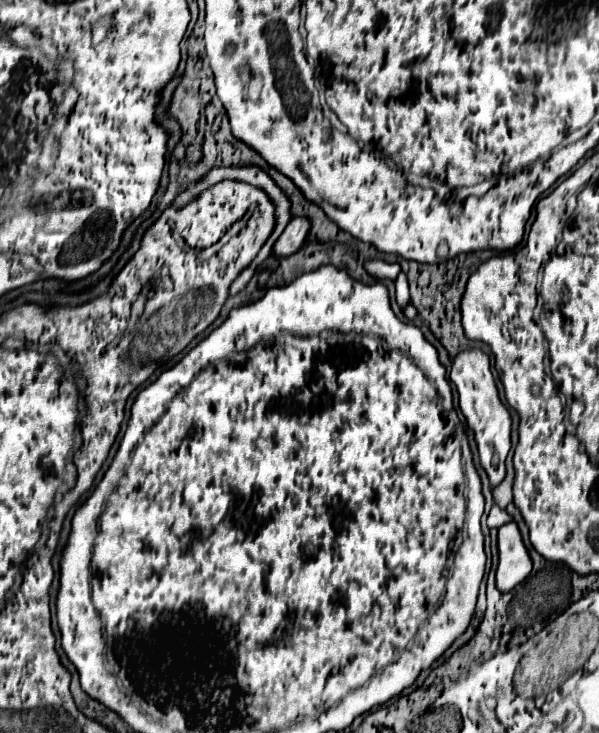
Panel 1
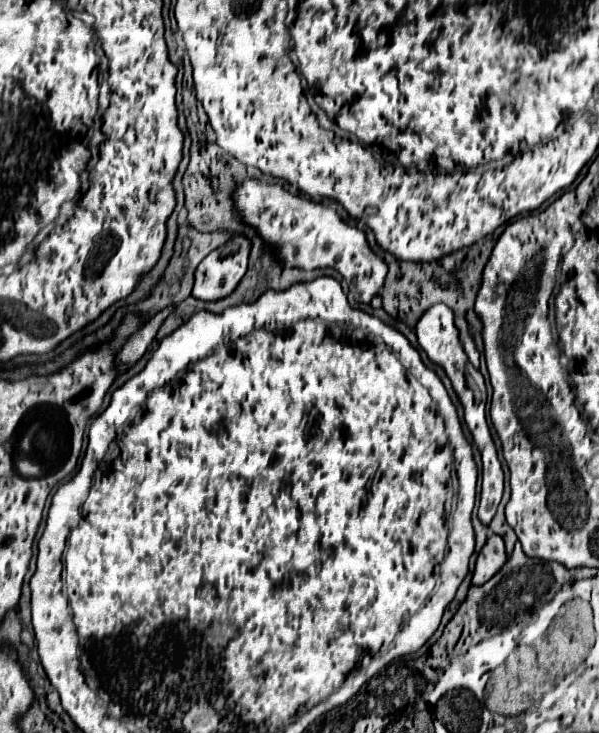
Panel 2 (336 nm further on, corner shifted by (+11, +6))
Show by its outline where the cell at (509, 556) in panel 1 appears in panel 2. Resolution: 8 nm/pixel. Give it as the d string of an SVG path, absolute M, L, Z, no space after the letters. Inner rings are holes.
M493 534L485 542L485 546L483 546L479 558L477 558L477 564L475 564L475 572L473 572L473 580L471 582L477 584L477 586L485 584L489 578L493 578L493 574L497 574L505 566L507 558L509 556L505 552L503 538L497 536L497 534Z

